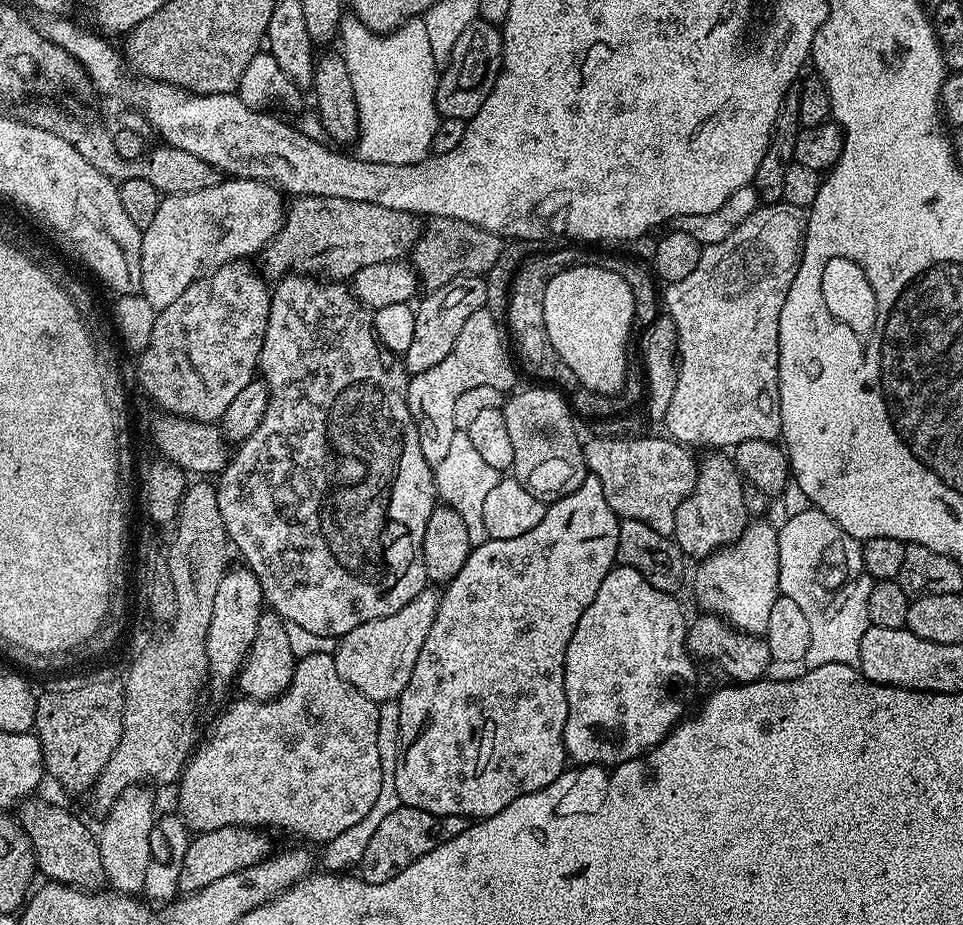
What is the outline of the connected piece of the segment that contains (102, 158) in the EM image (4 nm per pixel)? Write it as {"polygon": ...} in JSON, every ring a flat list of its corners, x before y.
{"polygon":[[40,102,36,109,30,115,31,123,37,124,42,130,50,130,50,134,58,134,58,138,66,138,94,170,98,170,103,176,108,177,113,182,129,180,137,176,146,178,150,186,154,186,164,196,181,196,182,194,194,194,194,190,206,190,210,186,219,184,222,179,222,173,216,168,211,168,202,158,195,157,194,154,187,153,186,150,178,150,167,146,160,148,149,147,143,156,137,160,127,160,122,158,114,150,112,141,112,132,104,129,96,120,87,120,84,116,75,116,68,108,63,108,56,102]]}

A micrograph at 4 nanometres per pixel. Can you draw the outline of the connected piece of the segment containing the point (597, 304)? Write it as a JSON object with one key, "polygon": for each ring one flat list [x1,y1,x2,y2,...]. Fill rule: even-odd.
{"polygon":[[578,262,548,280,543,313,550,343,562,362,574,370,581,389,616,396,627,378,628,335,633,335,635,298,630,286,607,266]]}

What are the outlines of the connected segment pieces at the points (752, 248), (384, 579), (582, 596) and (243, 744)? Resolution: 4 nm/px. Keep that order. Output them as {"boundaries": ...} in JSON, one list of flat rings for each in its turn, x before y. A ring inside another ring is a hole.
{"boundaries":[[[768,202,756,209,730,238,722,238,717,244,705,244,700,249,698,266,682,282,667,285,662,292,662,304,667,315,672,316,677,326,677,346,679,357,677,370,677,386,674,389,674,398,671,399,670,408,666,411,663,427,668,427,667,435,677,444,693,446,692,444,709,444,712,450,728,450,733,446,747,440,781,439,780,427,782,414,780,413,780,391,778,390,778,318,782,318,782,306,786,303,786,294,790,294,790,282,794,282,794,274,798,274,800,255,804,253,804,230,806,227,805,209,790,206,783,202]],[[289,274,281,276,275,281,274,287,271,289,272,301,270,302,270,318,266,322,266,334,262,342,262,350,260,351,260,363,258,365,259,375,264,381,264,385,268,388,268,409,262,418,262,422,258,422,258,430,254,430,254,434,250,434,250,438,239,441,240,448,231,455,228,464,224,467,223,472,219,473,218,483,216,484,216,493,218,494,218,508,222,510,222,522,226,522,226,534,228,535,231,547,240,551,240,556,243,563,251,570,258,578,258,582,264,591,264,603,276,615,282,617,285,622,295,622,296,625,304,627,305,630,310,630,310,634,322,634,323,636,335,636,337,638,345,636,350,630,354,630,354,626,362,626,362,622,370,622,371,620,381,620,390,614,398,614,398,610,402,610,402,606,406,606,422,591,429,583,428,575,426,574,426,566,422,558,422,538,426,538,426,522,430,518,430,514,438,507,438,497,436,494,436,473,433,465,426,462,426,458,420,449,418,442,418,430,414,418,408,409,408,381,409,373,406,371,403,359,399,355,386,349,377,340,376,332,373,328,373,317,370,315,369,309,365,308,359,300,356,299,356,293,351,287,344,282,325,282,320,278,313,278,308,274]],[[589,474,584,477,578,490,566,494,560,500,551,501,545,507,542,522,538,522,534,530,526,530,526,534,518,534,518,538,489,538,473,547,466,558,466,566,462,566,462,570,458,570,458,574,443,589,434,626,430,626,430,634,426,634,426,642,422,642,422,654,418,654,418,662,414,662,414,674,410,674,410,682,398,698,401,725,406,726,407,731,409,728,410,731,416,732,408,744,408,749,406,744,395,761,397,772,394,783,403,807,426,810,435,816,493,816,506,810,510,802,550,786,550,782,554,782,565,772,563,728,568,717,568,703,564,685,564,655,570,646,574,626,578,626,578,618,582,618,586,606,594,602,594,594,598,594,602,578,606,578,606,574,610,574,610,570,617,563,620,522,621,519,610,506,610,502,606,502,606,494,602,494,602,482,597,476]],[[323,652,322,654,310,654,297,659,294,678,290,686,281,696,272,700,249,700,239,698,216,720,212,733,199,741,198,747,188,758,184,771,180,774,178,789,180,788,180,816,193,828,193,833,220,830,222,827,238,827,241,829,269,830,268,828,281,828,292,836,301,836,304,840,320,840,327,842,338,838,342,830,350,830,357,822,366,818,370,806,378,799,382,786,386,783,384,776,385,757,380,754,378,746,378,718,382,714,382,708,377,701,366,698,362,690,350,686,342,674,336,669,335,655]]]}

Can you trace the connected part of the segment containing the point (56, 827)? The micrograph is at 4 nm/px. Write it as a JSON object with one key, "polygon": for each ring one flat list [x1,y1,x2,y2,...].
{"polygon":[[29,798,18,805,18,823,30,838,36,855,39,875,58,884,71,884,77,888,92,890,96,883,104,880,102,858,97,837,75,816,67,812,60,804,51,804,48,800]]}

